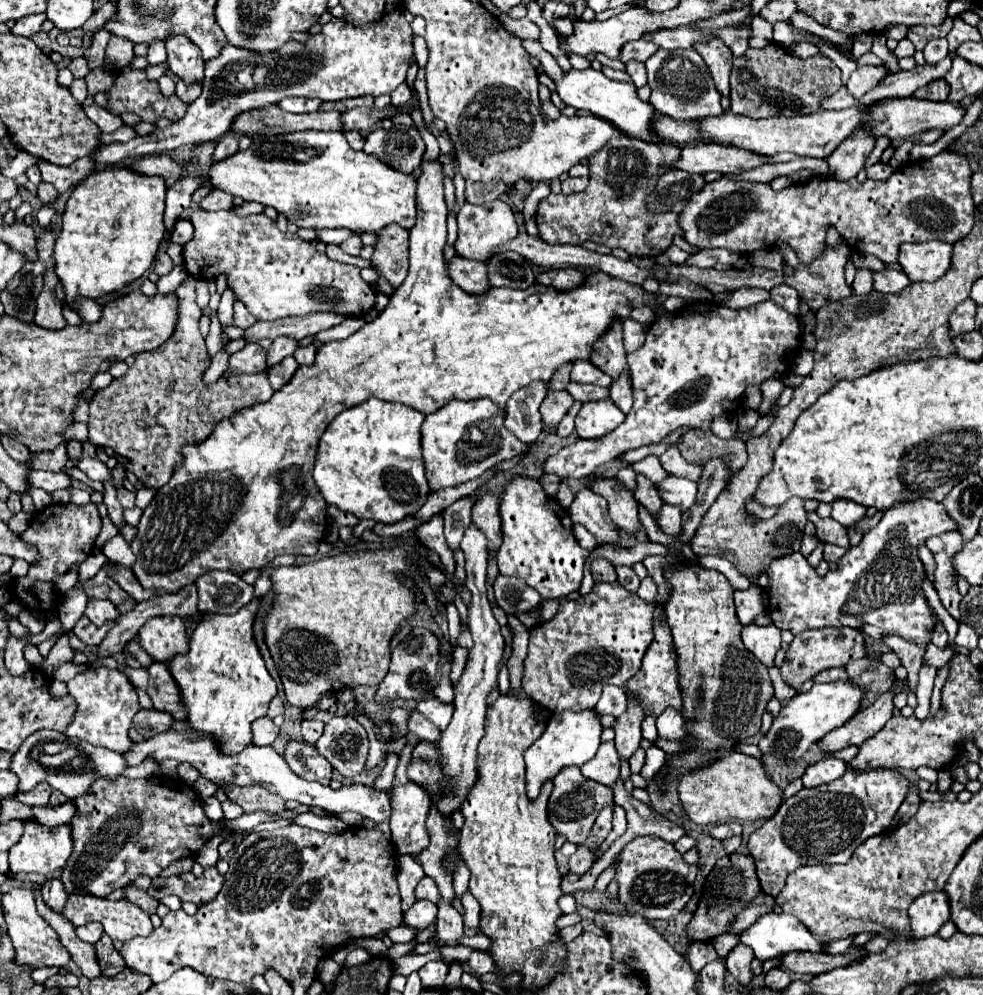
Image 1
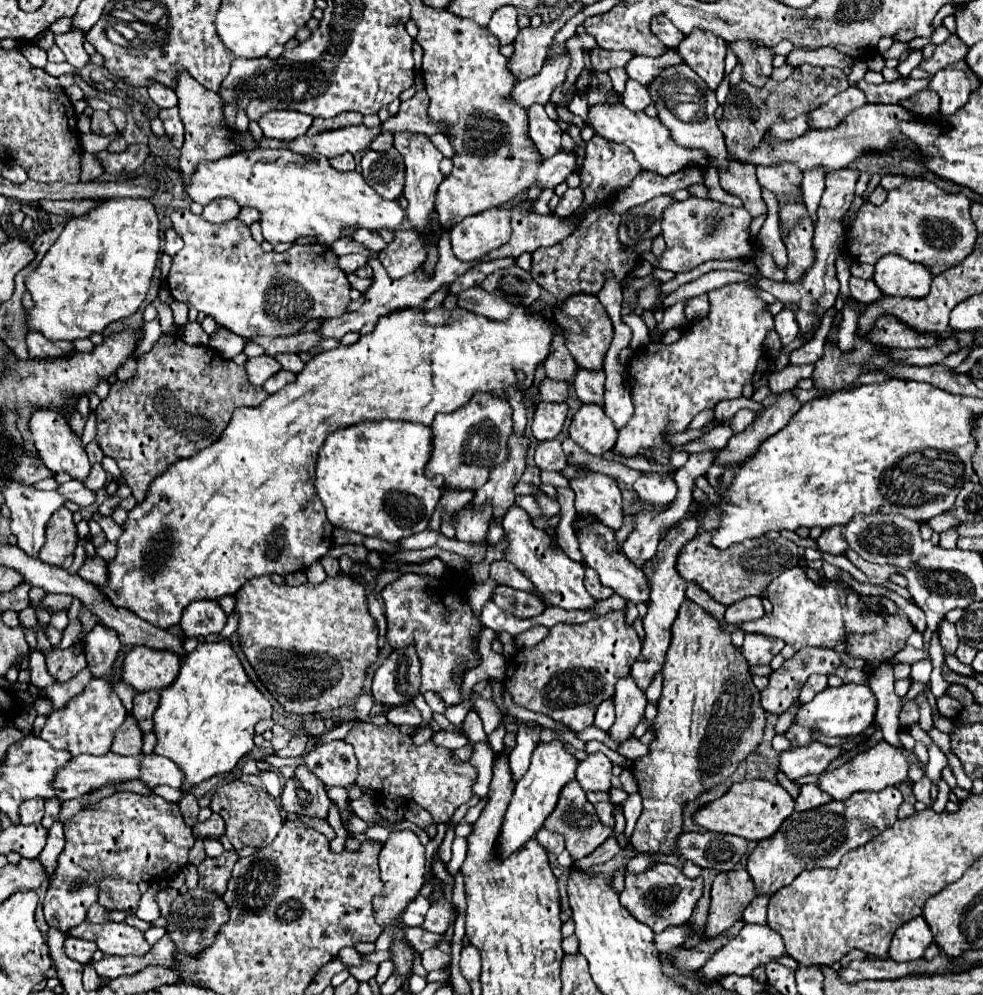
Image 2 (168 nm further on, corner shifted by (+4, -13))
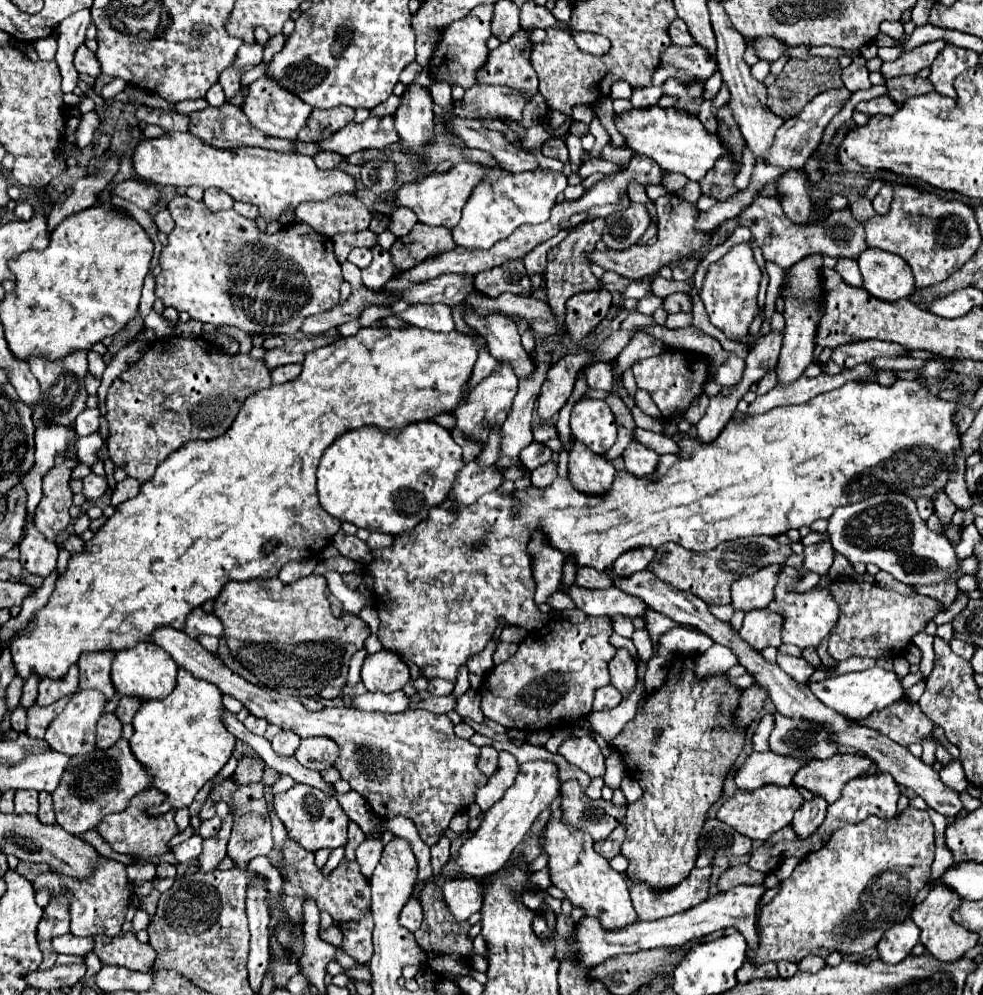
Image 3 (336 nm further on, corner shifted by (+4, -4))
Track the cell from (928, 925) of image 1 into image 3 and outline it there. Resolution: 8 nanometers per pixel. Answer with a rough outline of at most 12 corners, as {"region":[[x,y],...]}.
{"region":[[912,919],[888,929],[878,943],[880,959],[900,963],[920,941]]}

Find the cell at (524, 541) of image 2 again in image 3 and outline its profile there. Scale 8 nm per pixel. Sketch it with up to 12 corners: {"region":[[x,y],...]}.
{"region":[[616,587],[566,593],[586,615],[644,617],[642,599]]}

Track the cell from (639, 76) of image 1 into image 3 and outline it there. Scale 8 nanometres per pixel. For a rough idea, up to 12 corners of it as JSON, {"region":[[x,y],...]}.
{"region":[[662,87],[632,89],[634,107],[650,107],[664,95]]}

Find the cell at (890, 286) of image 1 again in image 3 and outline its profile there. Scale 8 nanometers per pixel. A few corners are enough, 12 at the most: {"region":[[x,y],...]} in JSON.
{"region":[[840,259],[836,271],[852,287],[862,287],[860,269],[852,259]]}

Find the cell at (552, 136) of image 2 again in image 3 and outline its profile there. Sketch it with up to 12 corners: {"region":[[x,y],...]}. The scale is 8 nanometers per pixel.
{"region":[[562,137],[544,141],[542,153],[556,157],[562,163],[568,161]]}

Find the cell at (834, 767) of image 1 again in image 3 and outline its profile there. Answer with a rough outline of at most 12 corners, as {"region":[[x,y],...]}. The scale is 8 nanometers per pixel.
{"region":[[804,801],[792,819],[800,837],[812,835],[826,817],[828,801]]}

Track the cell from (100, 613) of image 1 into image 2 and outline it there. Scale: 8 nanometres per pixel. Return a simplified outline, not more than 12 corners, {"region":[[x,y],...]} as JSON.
{"region":[[116,632],[86,634],[92,678],[106,678],[122,650]]}

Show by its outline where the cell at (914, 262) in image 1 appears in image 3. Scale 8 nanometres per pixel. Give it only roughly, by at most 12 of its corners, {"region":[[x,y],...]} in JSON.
{"region":[[880,249],[858,257],[864,289],[882,301],[910,297],[912,269]]}

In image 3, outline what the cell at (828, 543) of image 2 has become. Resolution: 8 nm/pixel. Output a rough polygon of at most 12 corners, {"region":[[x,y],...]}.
{"region":[[820,541],[804,549],[802,575],[828,573],[834,561],[832,543]]}

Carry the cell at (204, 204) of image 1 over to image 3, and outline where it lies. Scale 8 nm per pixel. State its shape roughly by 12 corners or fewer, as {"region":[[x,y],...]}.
{"region":[[206,189],[210,211],[232,209],[234,199],[220,189]]}

